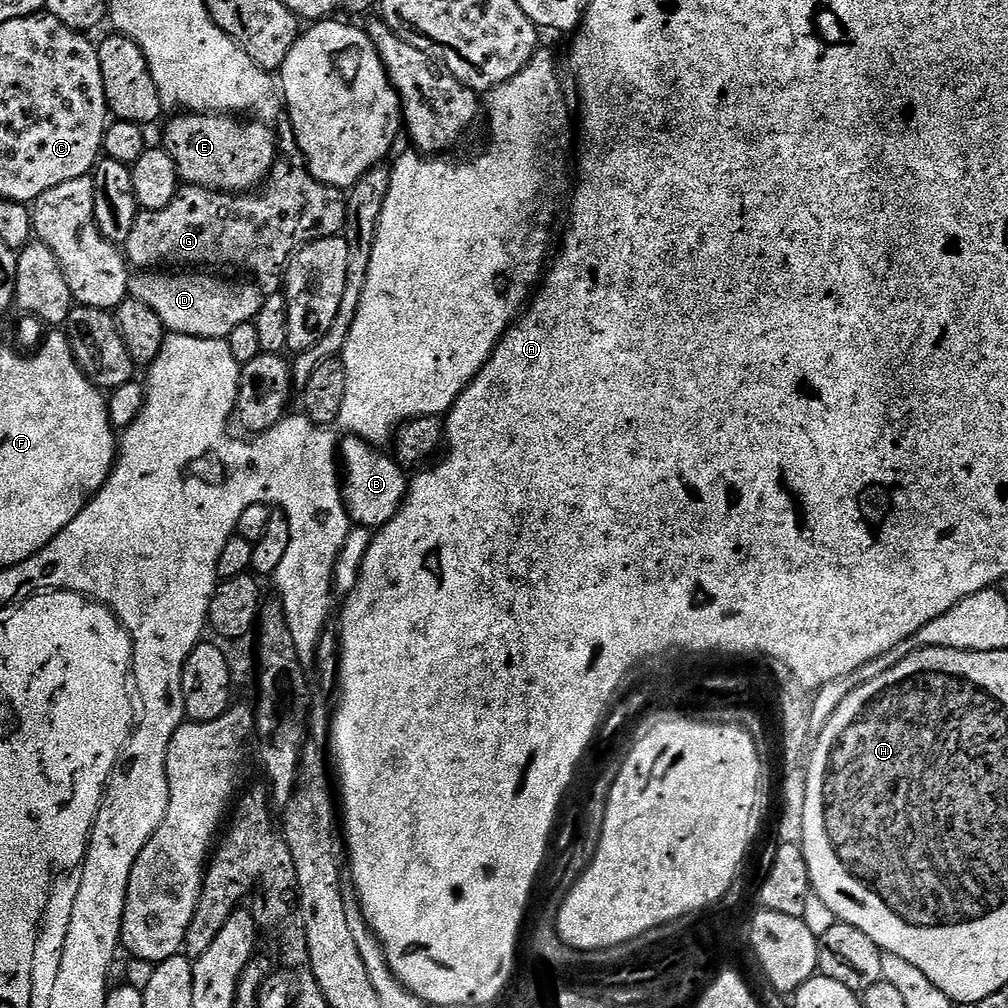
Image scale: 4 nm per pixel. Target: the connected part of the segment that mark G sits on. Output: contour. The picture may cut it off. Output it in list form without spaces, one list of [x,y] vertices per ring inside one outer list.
[[[277,163],[273,167],[266,183],[255,194],[214,192],[210,188],[184,186],[177,191],[176,197],[170,202],[170,206],[166,206],[162,210],[154,210],[153,212],[141,211],[130,230],[130,238],[123,241],[122,244],[122,251],[129,265],[136,270],[220,270],[216,268],[229,268],[232,272],[245,272],[248,275],[245,277],[255,278],[257,281],[272,280],[275,276],[277,279],[283,273],[288,261],[291,260],[293,252],[303,248],[305,244],[312,244],[315,240],[339,237],[345,231],[348,219],[345,193],[339,188],[331,188],[328,184],[318,182],[308,173],[307,167],[297,164]]]

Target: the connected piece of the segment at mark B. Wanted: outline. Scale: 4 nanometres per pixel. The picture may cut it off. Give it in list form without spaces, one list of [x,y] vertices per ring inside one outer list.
[[[355,434],[341,439],[340,456],[346,462],[342,491],[345,508],[353,525],[367,530],[384,527],[396,516],[397,510],[407,496],[408,476],[405,469],[393,457],[382,456],[373,445]]]

